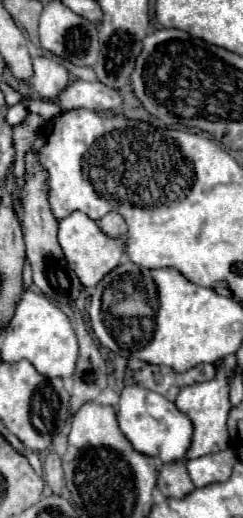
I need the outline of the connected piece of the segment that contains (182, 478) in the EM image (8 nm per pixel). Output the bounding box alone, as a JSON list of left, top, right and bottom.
[158,460,194,498]

